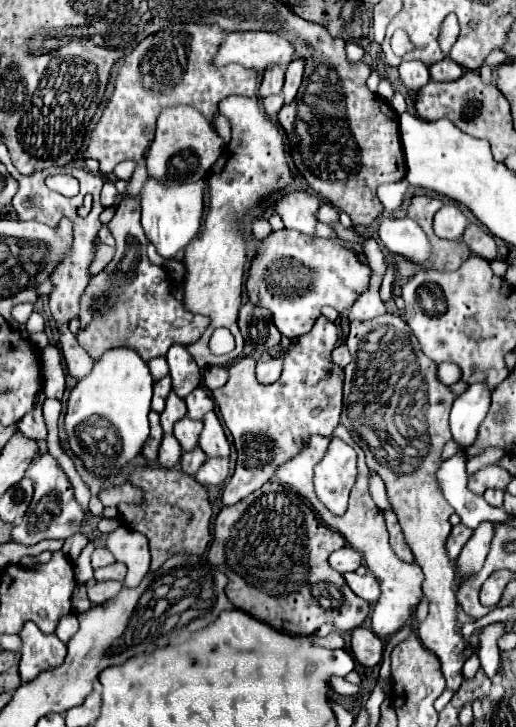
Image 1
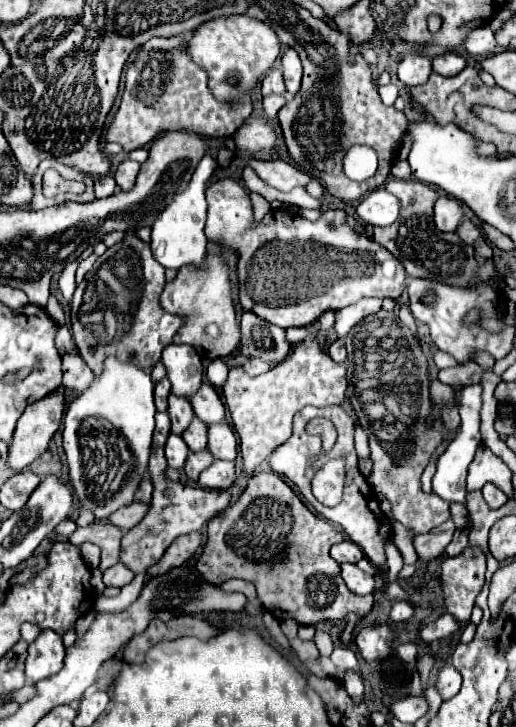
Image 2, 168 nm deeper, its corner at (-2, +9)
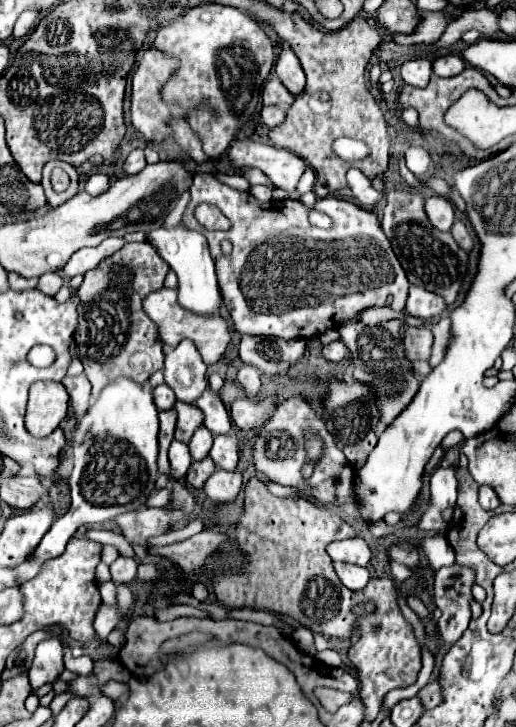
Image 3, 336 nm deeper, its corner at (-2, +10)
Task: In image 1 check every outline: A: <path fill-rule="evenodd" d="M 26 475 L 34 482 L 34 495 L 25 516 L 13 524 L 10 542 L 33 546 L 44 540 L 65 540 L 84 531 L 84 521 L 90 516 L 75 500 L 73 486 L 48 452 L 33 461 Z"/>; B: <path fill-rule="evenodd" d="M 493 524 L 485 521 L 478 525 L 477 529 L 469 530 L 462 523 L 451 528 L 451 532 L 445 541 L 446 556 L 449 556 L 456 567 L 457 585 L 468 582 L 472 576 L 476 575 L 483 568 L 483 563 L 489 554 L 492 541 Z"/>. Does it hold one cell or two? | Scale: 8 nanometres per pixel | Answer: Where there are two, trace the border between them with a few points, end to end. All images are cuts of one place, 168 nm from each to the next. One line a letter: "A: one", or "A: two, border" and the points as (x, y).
A: one
B: two, border (473, 530), (463, 545), (454, 560)

